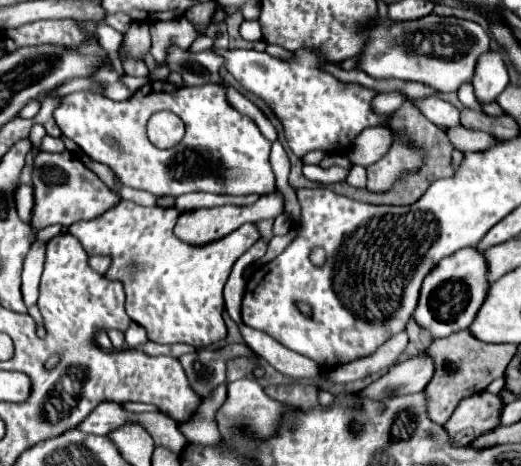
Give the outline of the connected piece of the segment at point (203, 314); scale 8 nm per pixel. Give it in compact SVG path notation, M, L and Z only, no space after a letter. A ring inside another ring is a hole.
M121 200L99 218L69 226L69 232L79 238L87 254L111 256L113 264L105 276L123 282L127 292L127 314L133 322L147 330L151 342L181 342L195 348L205 348L225 340L227 336L223 322L223 286L235 260L249 250L261 238L261 234L255 224L245 224L217 242L189 246L173 234L177 216L177 208L145 208L135 202ZM149 304L153 304L153 308L149 308Z

